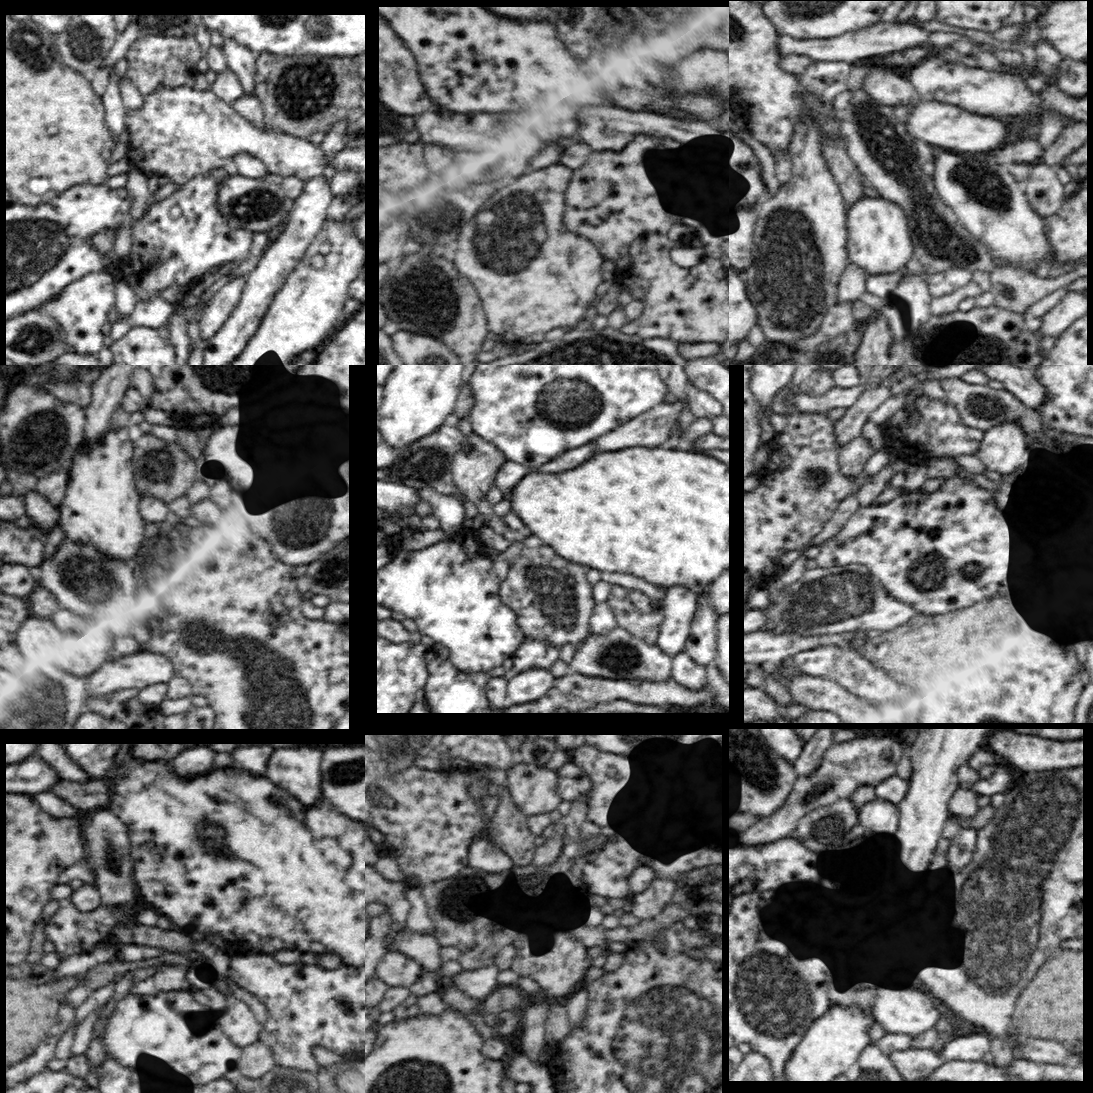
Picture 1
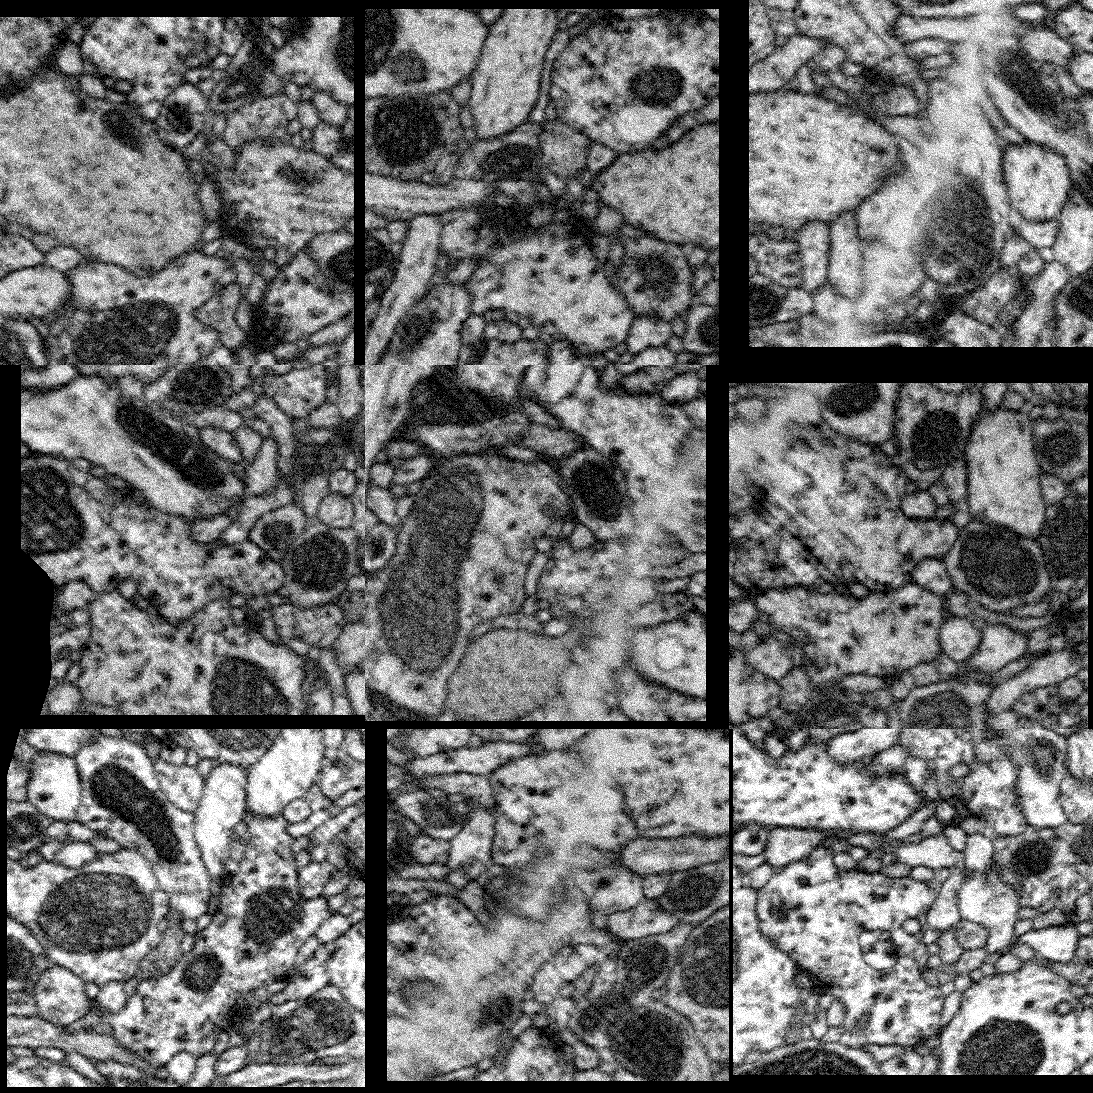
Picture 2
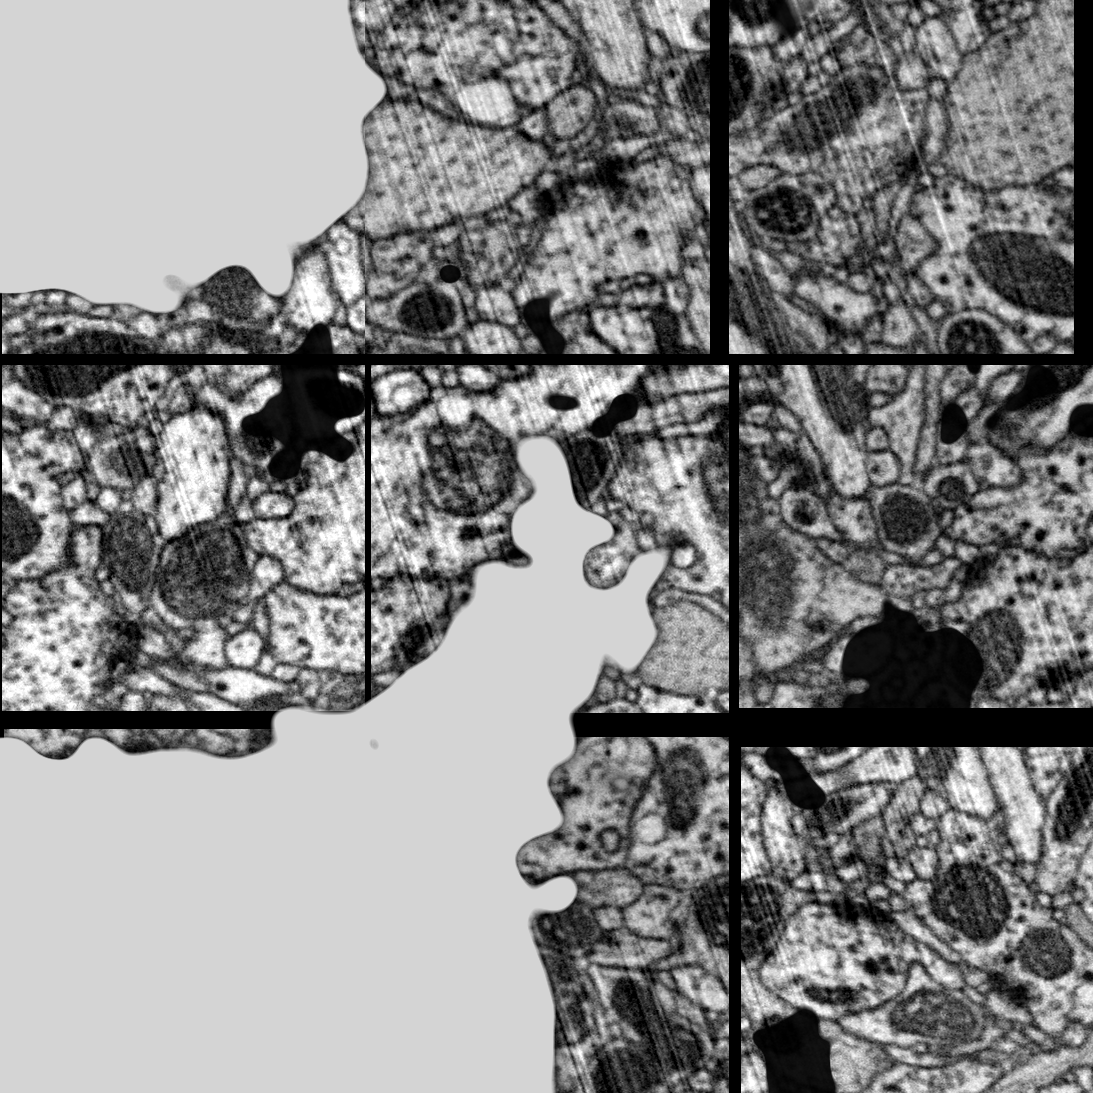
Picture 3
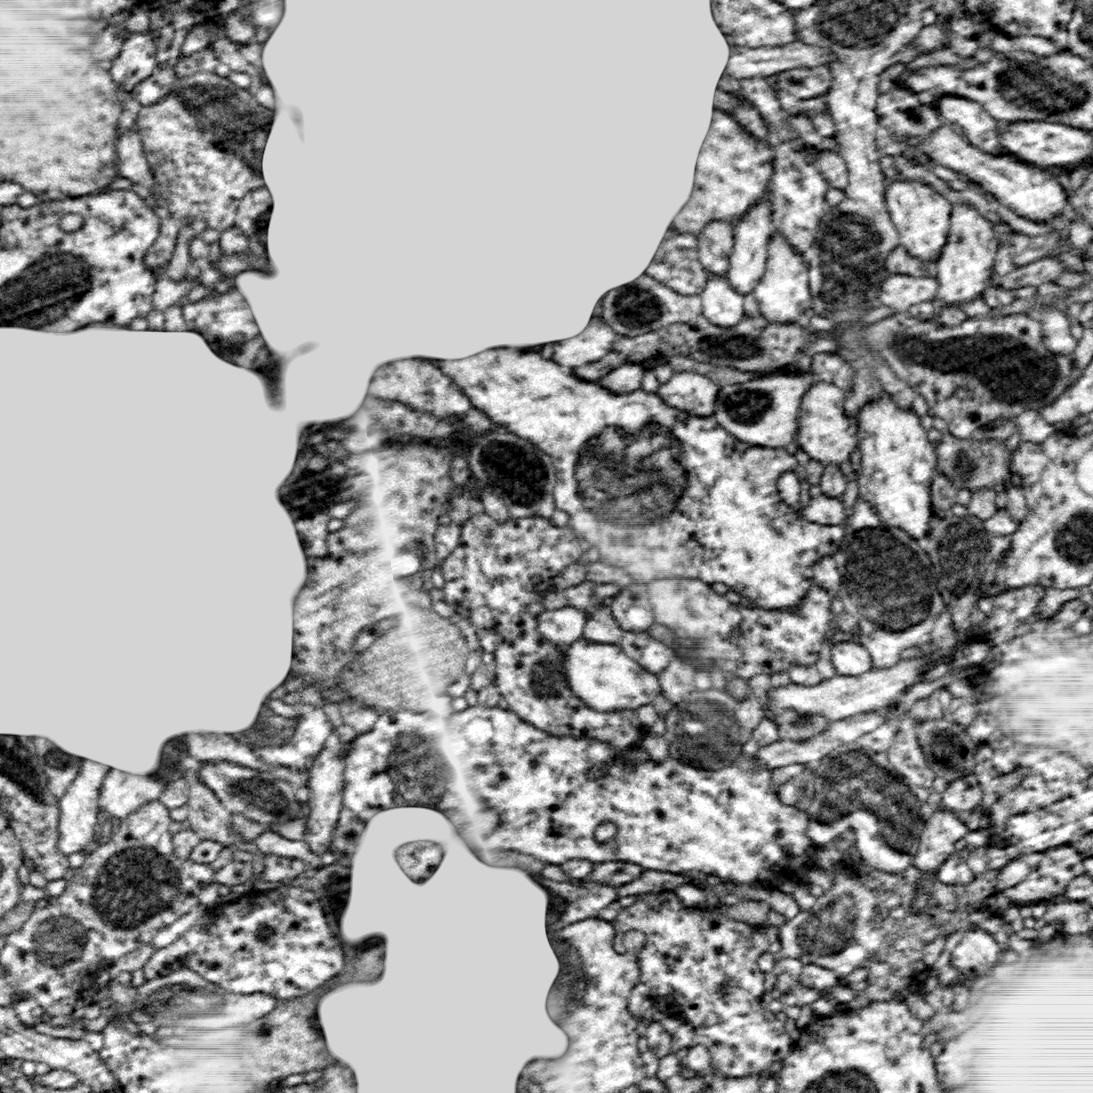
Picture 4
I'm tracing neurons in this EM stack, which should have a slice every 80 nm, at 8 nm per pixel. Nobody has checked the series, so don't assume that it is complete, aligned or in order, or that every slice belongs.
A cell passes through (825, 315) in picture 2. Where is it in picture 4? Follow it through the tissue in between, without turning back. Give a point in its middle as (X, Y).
(721, 305)

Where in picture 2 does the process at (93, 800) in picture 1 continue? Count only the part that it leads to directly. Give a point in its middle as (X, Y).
(550, 443)

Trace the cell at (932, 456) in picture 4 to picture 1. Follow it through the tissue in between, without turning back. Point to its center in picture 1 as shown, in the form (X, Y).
(101, 508)

